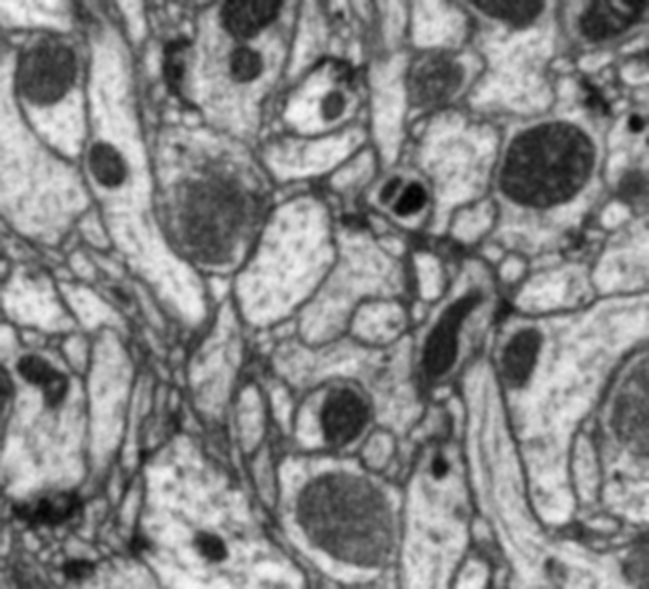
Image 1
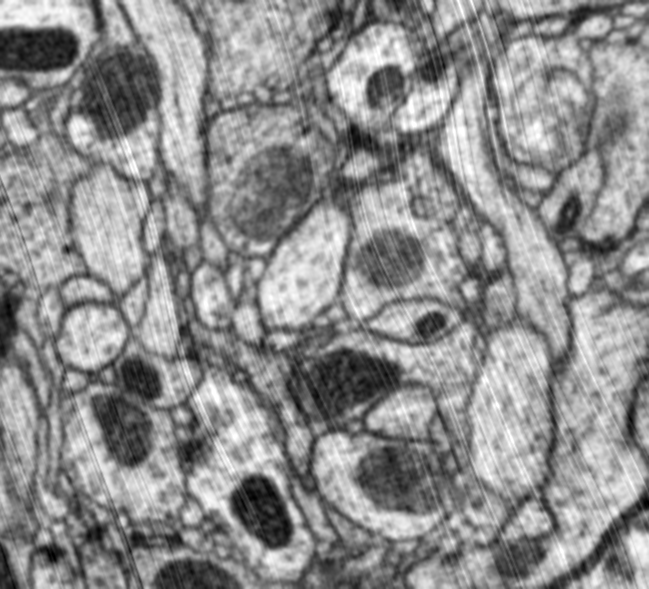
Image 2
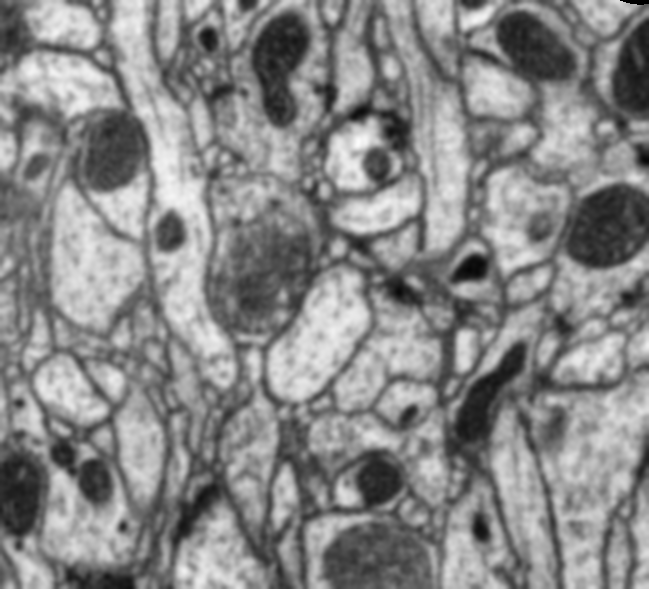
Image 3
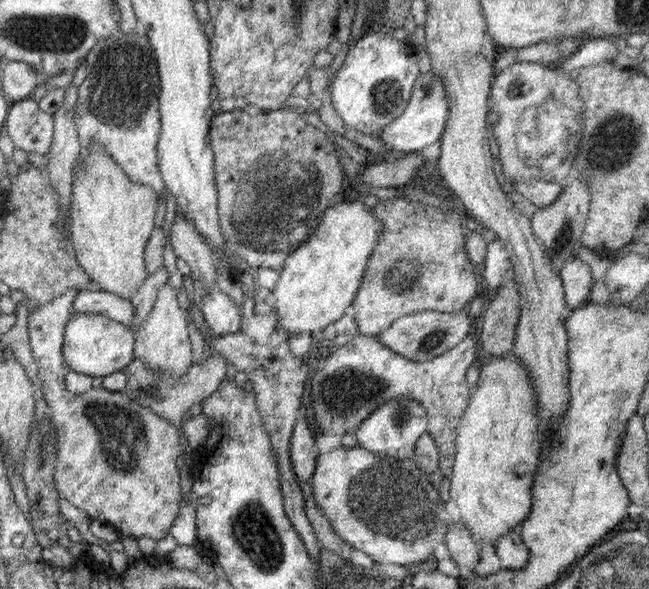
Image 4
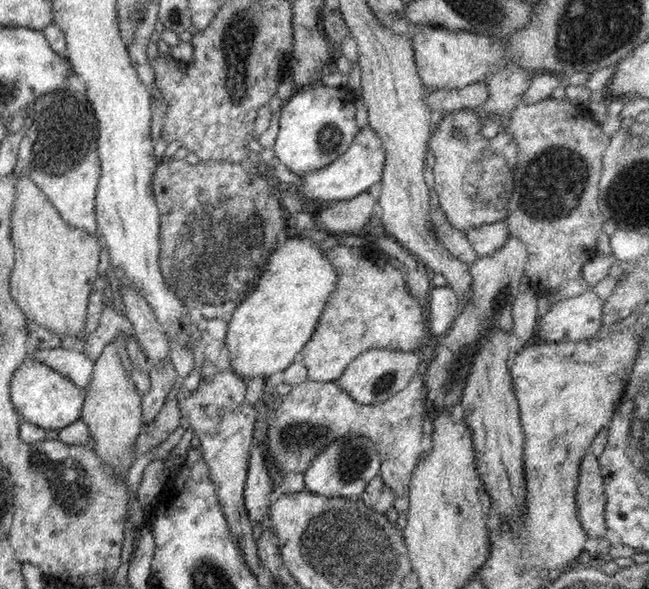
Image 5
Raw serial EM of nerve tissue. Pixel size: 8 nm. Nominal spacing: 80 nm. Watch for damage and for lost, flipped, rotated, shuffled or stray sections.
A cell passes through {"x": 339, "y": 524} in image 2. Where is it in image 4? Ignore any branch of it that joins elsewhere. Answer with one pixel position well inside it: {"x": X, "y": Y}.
{"x": 331, "y": 540}

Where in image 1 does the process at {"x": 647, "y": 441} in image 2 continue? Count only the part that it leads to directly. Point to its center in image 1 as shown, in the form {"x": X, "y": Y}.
{"x": 585, "y": 464}

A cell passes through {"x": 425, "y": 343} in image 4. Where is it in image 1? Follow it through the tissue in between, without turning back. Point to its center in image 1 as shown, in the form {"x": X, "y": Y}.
{"x": 377, "y": 322}

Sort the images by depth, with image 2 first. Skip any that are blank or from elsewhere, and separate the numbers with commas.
2, 4, 5, 3, 1

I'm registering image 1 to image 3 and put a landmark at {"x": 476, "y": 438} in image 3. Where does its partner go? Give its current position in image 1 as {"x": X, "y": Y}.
{"x": 447, "y": 362}

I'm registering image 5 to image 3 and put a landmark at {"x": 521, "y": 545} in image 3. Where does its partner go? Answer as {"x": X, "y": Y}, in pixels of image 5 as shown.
{"x": 496, "y": 500}

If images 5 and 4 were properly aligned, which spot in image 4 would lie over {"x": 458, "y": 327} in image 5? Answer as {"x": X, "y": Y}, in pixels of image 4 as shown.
{"x": 513, "y": 285}

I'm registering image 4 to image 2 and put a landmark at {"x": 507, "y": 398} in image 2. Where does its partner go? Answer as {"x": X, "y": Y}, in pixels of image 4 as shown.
{"x": 493, "y": 423}

